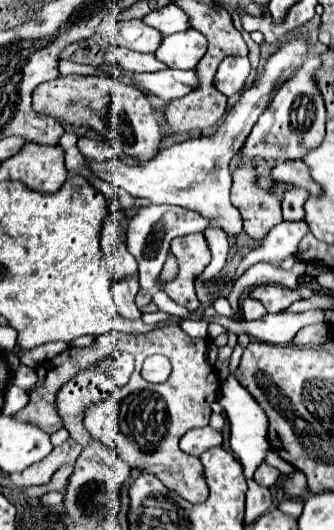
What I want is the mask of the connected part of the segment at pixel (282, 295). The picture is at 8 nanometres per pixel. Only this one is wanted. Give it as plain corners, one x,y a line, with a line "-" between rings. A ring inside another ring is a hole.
277,284
257,286
255,290
249,292
249,298
259,300
267,308
267,312
277,312
277,310
289,308
295,300
301,300
301,296
295,290
289,290
289,288
277,286

